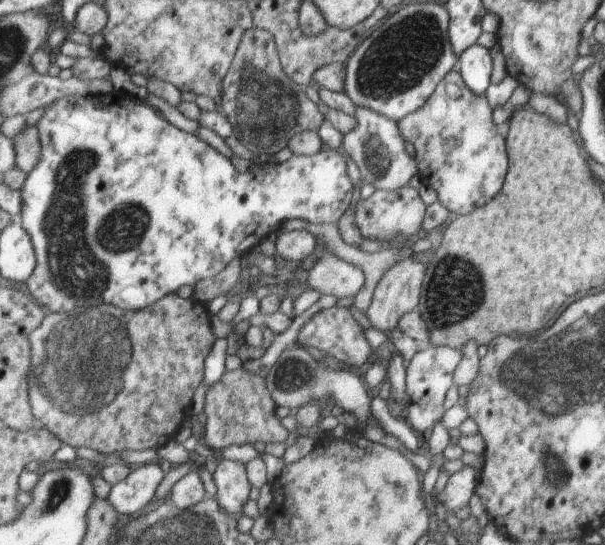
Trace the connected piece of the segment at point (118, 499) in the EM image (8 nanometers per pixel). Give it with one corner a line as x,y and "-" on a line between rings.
159,461
137,467
126,479
112,487
108,503
121,515
142,513
154,503
164,475

